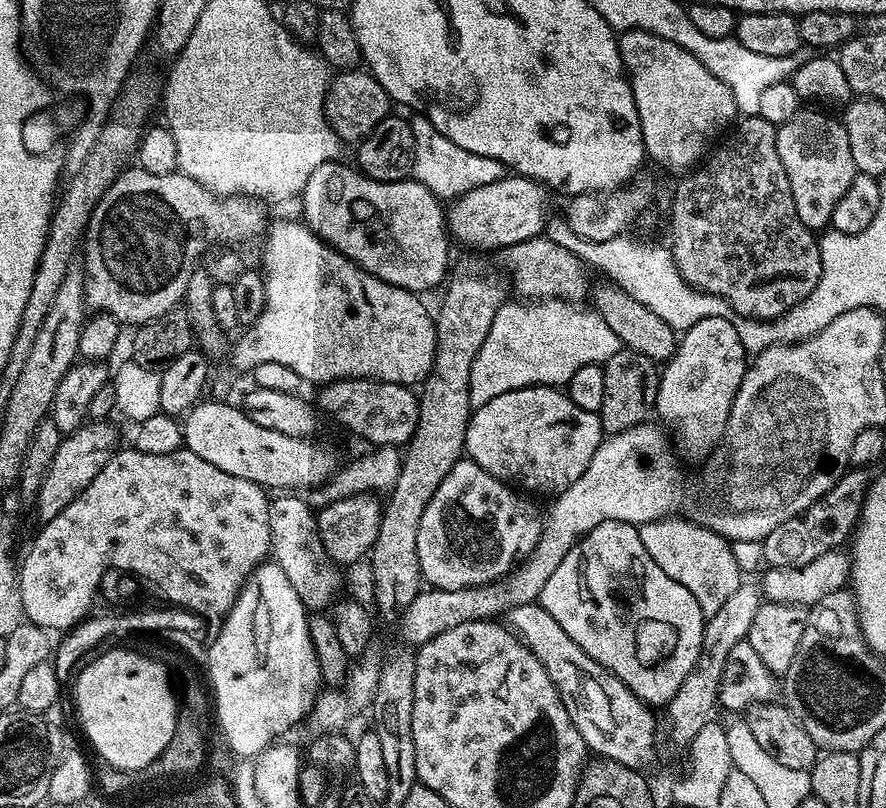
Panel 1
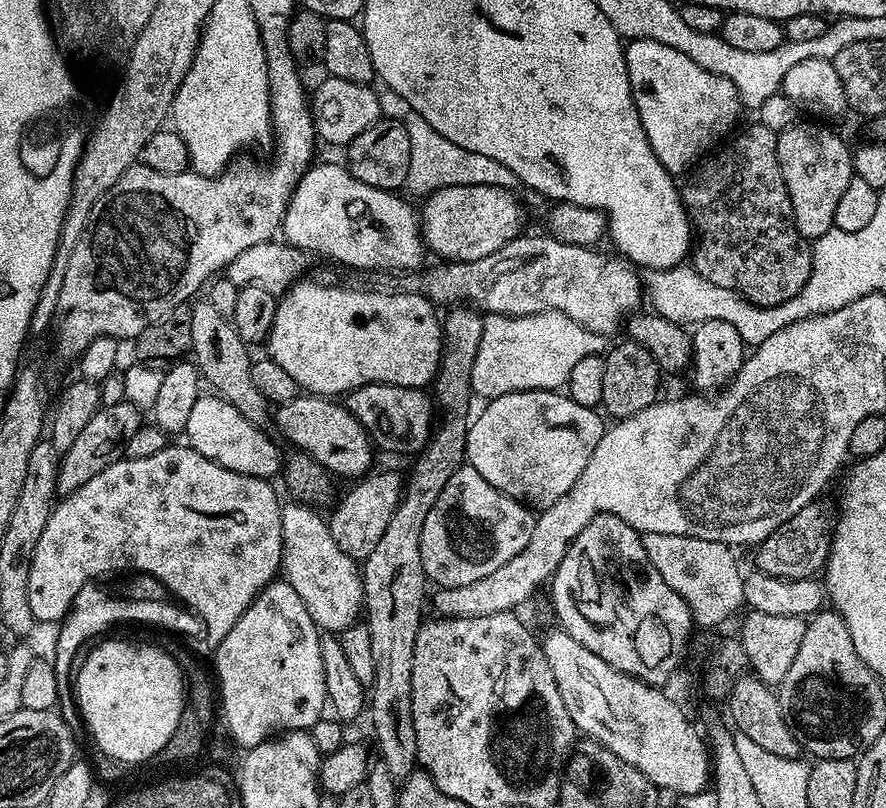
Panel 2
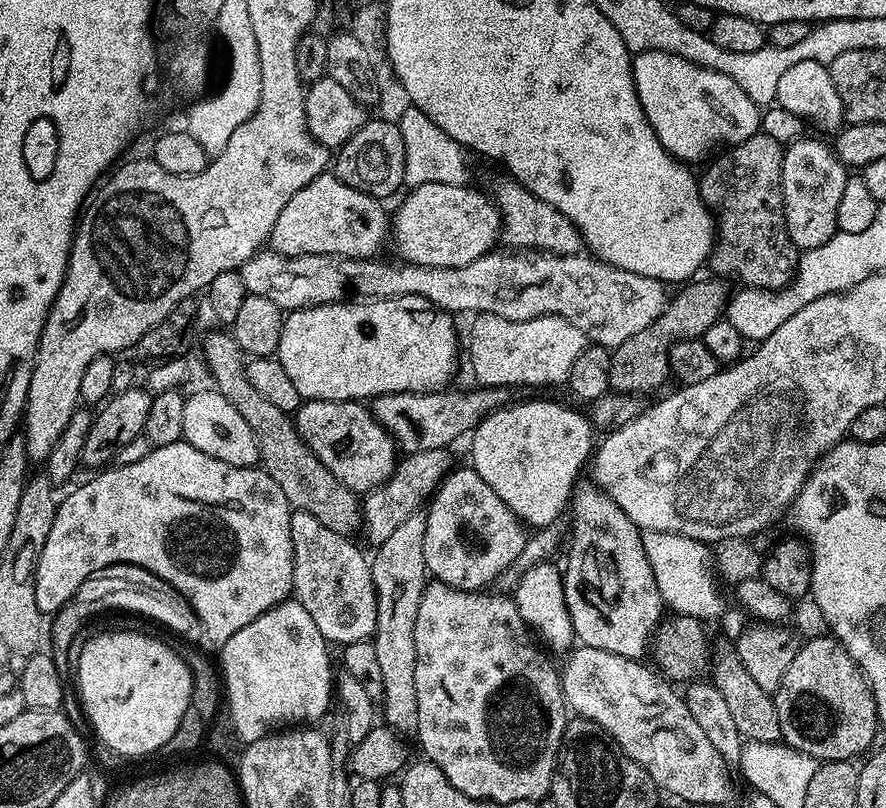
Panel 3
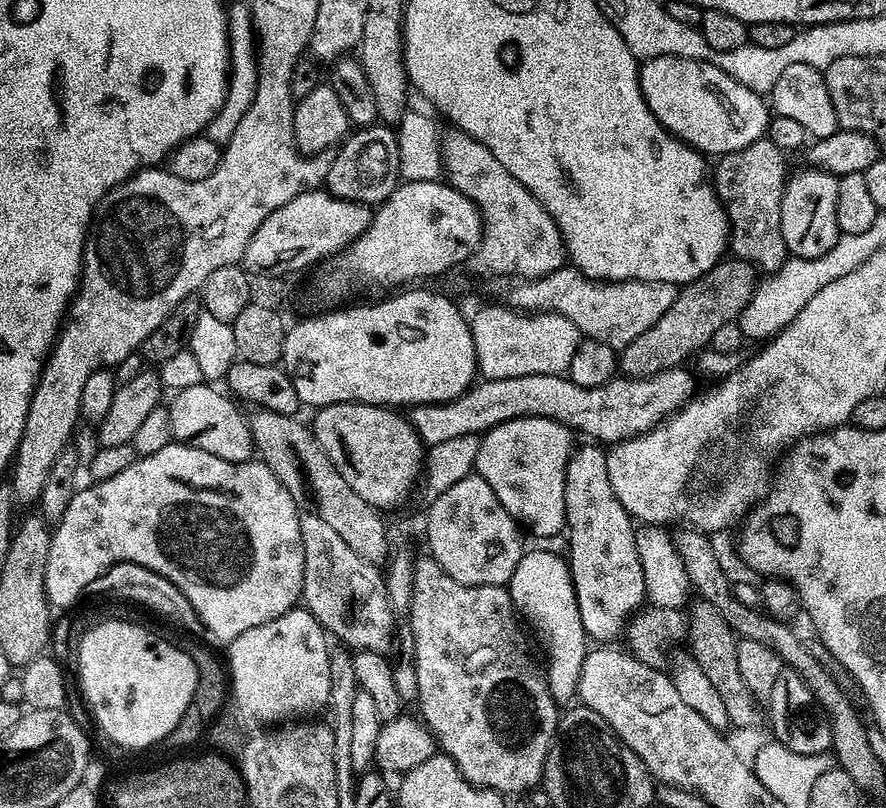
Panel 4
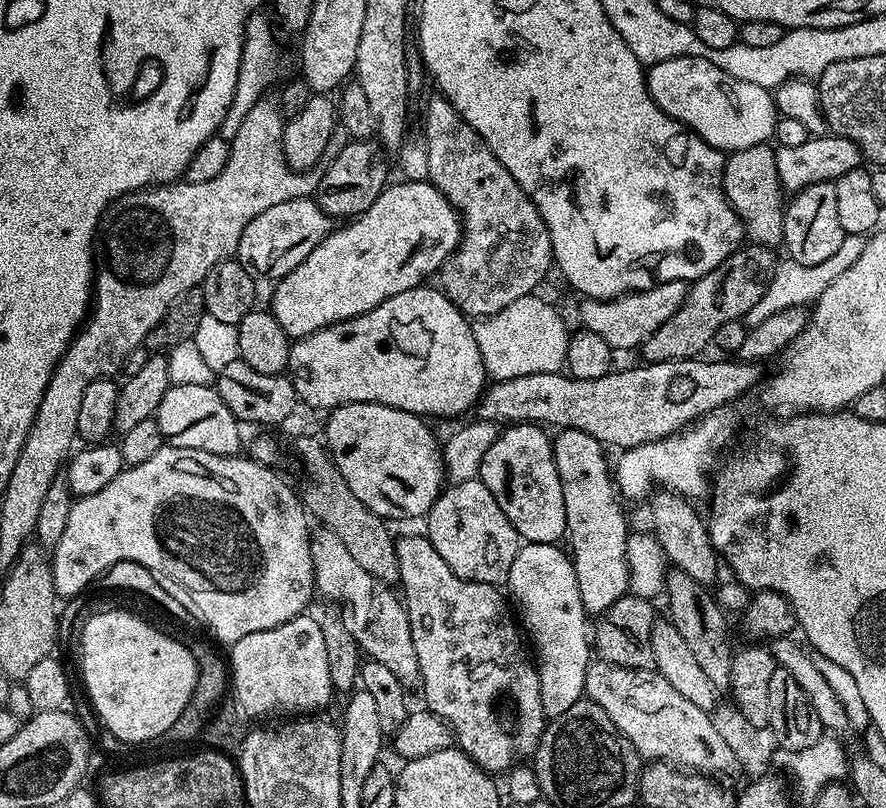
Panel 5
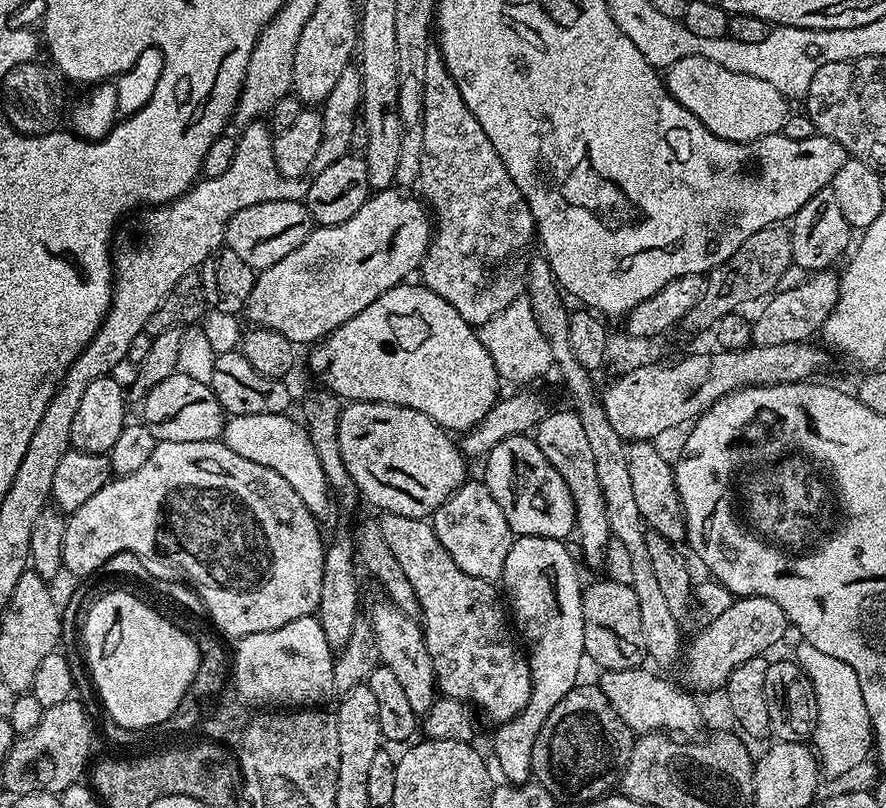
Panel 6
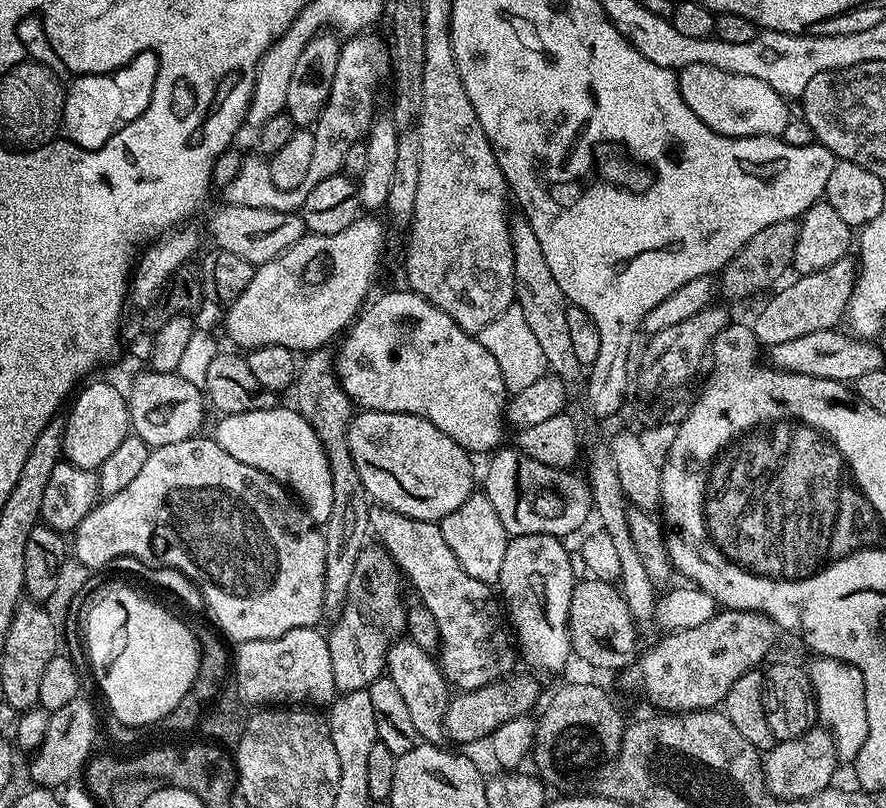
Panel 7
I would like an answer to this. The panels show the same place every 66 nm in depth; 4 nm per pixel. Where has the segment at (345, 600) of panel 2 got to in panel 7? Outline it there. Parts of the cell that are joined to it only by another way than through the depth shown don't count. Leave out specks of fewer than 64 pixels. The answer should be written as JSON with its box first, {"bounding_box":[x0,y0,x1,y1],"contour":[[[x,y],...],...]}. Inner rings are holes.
{"bounding_box":[386,638,450,745],"contour":[[[401,638],[388,651],[386,675],[394,682],[394,686],[398,686],[402,699],[406,701],[417,737],[425,744],[443,745],[446,740],[444,715],[450,699],[450,685],[434,656],[419,649],[409,638]]]}

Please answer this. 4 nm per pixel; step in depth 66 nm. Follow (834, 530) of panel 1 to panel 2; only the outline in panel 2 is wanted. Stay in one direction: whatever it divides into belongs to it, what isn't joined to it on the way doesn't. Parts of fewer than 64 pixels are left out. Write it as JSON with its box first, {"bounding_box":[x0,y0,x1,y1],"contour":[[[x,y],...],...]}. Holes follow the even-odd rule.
{"bounding_box":[755,499,834,580],"contour":[[[823,499],[811,500],[794,518],[782,522],[774,534],[767,536],[755,549],[756,564],[759,571],[783,580],[811,580],[828,563],[828,551],[832,548],[832,529],[834,516],[828,513]]]}

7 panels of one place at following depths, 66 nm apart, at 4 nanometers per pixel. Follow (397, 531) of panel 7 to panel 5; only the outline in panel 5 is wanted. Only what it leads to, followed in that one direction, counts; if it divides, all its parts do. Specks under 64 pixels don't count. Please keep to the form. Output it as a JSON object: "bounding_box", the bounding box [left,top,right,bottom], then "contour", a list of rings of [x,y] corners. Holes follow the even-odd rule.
{"bounding_box":[395,535,546,774],"contour":[[[427,535],[400,536],[395,543],[400,571],[398,584],[400,588],[404,587],[404,607],[408,609],[414,651],[418,653],[427,711],[441,716],[448,723],[460,751],[465,752],[477,766],[489,774],[507,773],[513,766],[527,761],[524,760],[527,756],[528,759],[535,757],[546,723],[540,674],[537,665],[533,661],[531,664],[524,653],[521,629],[514,616],[512,621],[508,613],[509,601],[495,584],[479,584],[458,578],[458,574],[446,566],[442,554],[434,550]]]}

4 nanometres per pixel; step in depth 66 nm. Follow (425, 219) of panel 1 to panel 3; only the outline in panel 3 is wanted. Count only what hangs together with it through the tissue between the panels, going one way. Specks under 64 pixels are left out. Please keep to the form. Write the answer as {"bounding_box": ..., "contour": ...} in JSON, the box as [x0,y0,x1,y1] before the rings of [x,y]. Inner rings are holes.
{"bounding_box":[271,171,390,260],"contour":[[[326,171],[286,202],[278,222],[274,222],[271,251],[279,256],[330,254],[355,260],[375,257],[390,236],[390,212],[380,204],[383,203],[377,197],[346,186],[346,182]]]}

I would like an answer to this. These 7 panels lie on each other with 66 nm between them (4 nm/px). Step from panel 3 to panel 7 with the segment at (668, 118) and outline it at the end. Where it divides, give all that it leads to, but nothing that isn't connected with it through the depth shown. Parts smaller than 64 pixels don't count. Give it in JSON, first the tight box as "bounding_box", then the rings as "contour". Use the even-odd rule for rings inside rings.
{"bounding_box":[678,64,790,138],"contour":[[[699,64],[679,69],[678,79],[686,106],[690,106],[690,110],[694,110],[694,114],[698,114],[698,118],[710,126],[710,130],[721,132],[724,136],[777,138],[782,130],[786,130],[790,119],[789,101],[766,86],[766,82],[758,82],[758,78],[750,78],[746,74],[730,74],[714,66]]]}

